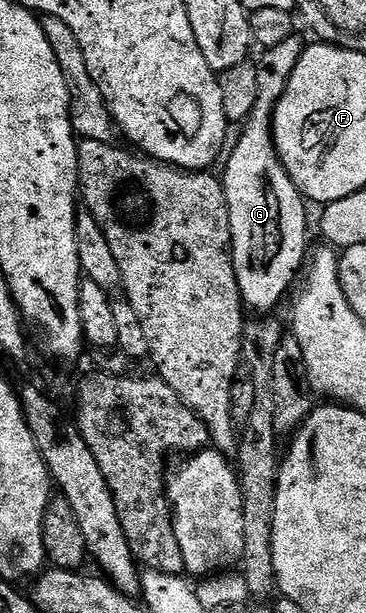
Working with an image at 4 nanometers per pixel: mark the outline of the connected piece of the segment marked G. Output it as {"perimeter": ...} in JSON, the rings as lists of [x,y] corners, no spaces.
{"perimeter":[[[292,35],[289,39],[281,39],[274,43],[268,44],[267,49],[259,58],[254,62],[257,67],[257,101],[253,103],[253,111],[251,116],[247,118],[246,121],[242,122],[241,129],[243,129],[243,134],[239,137],[239,142],[235,146],[232,144],[230,146],[229,152],[226,154],[227,157],[227,170],[221,173],[221,180],[223,183],[223,190],[227,196],[227,206],[229,207],[229,227],[231,228],[231,258],[233,259],[233,267],[235,268],[235,274],[237,275],[237,283],[239,284],[239,290],[243,296],[244,306],[248,310],[256,309],[256,314],[267,315],[272,312],[271,308],[282,299],[287,293],[287,288],[295,281],[295,272],[299,268],[304,268],[305,262],[309,257],[309,249],[307,253],[307,209],[308,206],[305,204],[305,198],[302,193],[300,193],[299,188],[293,183],[293,179],[289,179],[289,175],[285,171],[285,167],[281,163],[281,159],[277,155],[275,150],[275,136],[271,134],[271,119],[275,114],[275,104],[281,99],[281,95],[285,91],[285,87],[289,83],[289,79],[293,75],[293,71],[297,67],[297,63],[301,59],[305,48],[305,41],[299,38],[299,35]]]}

